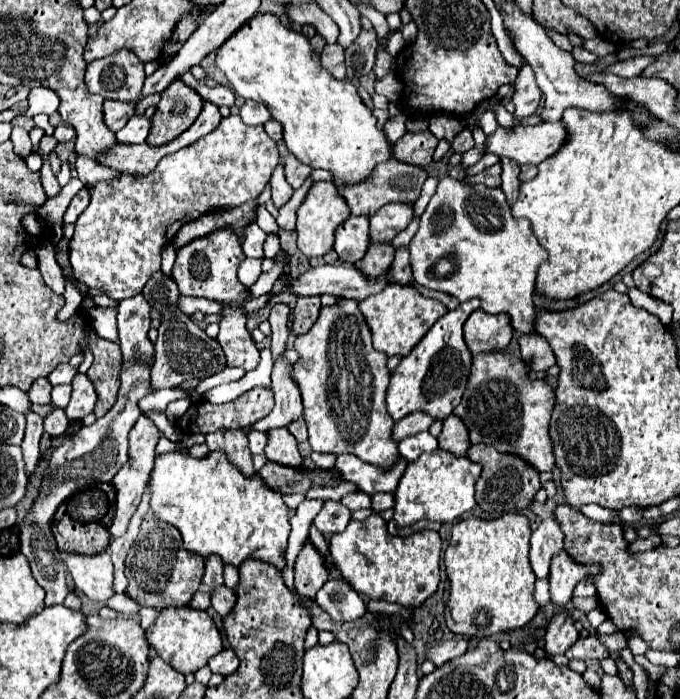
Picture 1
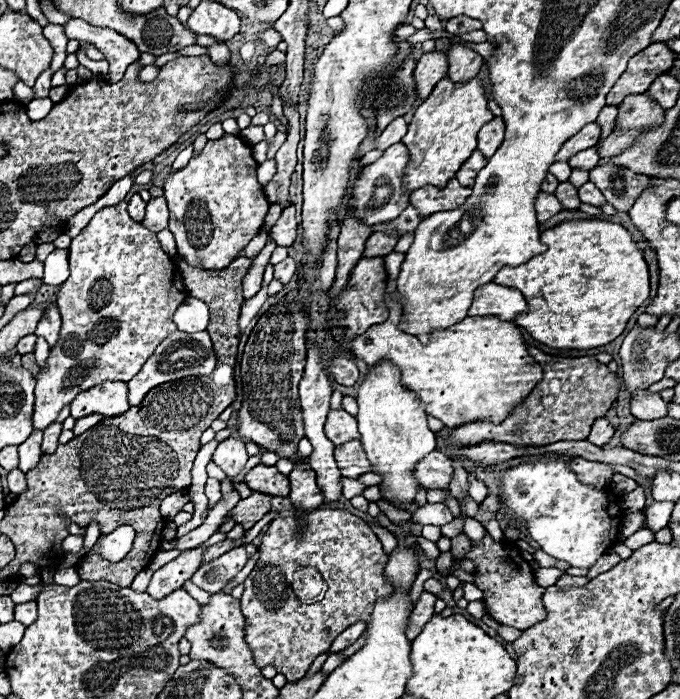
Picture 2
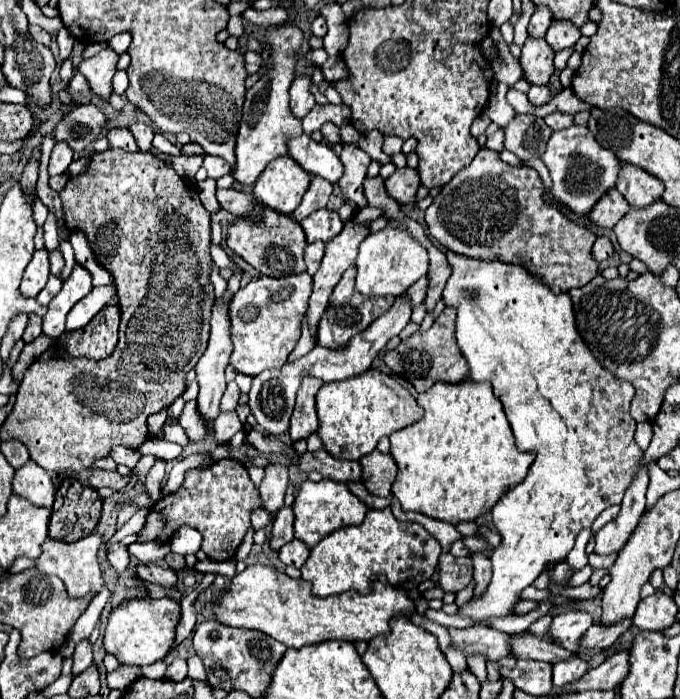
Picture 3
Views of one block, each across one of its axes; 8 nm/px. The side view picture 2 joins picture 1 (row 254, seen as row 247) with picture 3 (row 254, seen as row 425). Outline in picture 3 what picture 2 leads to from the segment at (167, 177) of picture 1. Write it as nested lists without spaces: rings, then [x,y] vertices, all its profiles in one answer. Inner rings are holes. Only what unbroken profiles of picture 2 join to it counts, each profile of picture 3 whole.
[[[36,250],[30,264],[26,266],[22,284],[20,284],[20,292],[24,296],[36,296],[48,282],[50,276],[50,258],[48,258],[48,250]]]

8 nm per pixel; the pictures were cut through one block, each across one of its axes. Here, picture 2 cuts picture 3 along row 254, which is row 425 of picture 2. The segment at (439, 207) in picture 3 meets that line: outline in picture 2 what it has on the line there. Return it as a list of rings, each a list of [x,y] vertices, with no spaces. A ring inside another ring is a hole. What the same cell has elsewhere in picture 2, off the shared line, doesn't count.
[[[530,348],[530,354],[544,370],[542,382],[532,394],[512,410],[502,424],[472,422],[450,430],[446,444],[464,446],[478,444],[480,440],[496,440],[520,446],[544,446],[560,440],[584,440],[590,434],[592,424],[602,418],[618,396],[618,376],[610,374],[606,364],[600,364],[594,356],[582,358],[554,358],[538,348]]]

